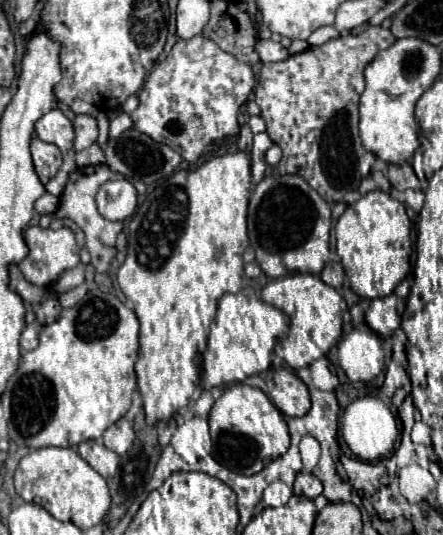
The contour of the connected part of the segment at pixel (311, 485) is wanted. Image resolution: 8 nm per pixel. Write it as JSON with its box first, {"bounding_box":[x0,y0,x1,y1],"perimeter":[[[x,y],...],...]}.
{"bounding_box":[293,472,323,500],"perimeter":[[[299,472],[297,478],[295,478],[293,492],[295,492],[297,496],[305,496],[305,498],[311,498],[311,500],[313,500],[315,496],[319,496],[319,494],[323,492],[323,486],[321,486],[321,482],[319,482],[313,474],[309,474],[309,472]]]}

